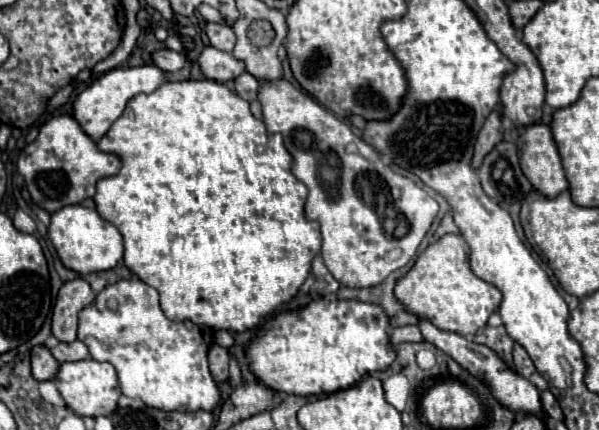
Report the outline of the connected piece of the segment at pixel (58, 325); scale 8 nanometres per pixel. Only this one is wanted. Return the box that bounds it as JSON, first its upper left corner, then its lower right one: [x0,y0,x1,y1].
[53,278,95,342]

